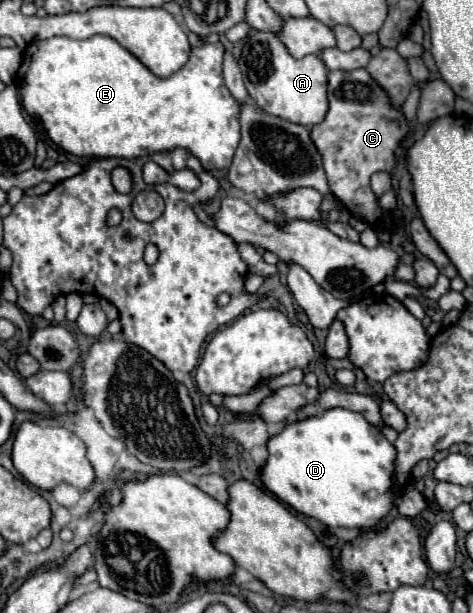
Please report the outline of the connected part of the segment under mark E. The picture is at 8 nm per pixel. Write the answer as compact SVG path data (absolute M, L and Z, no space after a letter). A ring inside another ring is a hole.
M52 36L38 40L24 52L16 82L22 106L32 120L42 124L50 140L62 150L82 158L138 158L162 150L186 148L200 158L206 170L230 168L240 144L240 104L230 96L222 80L224 46L204 44L192 48L190 60L170 78L156 78L136 56L108 36L72 40Z

